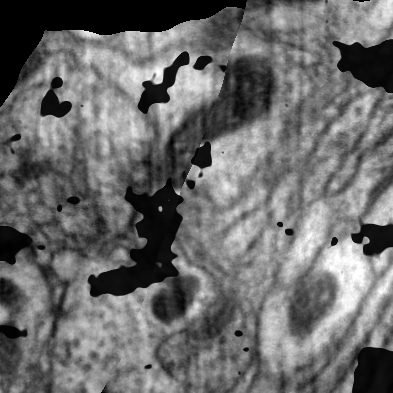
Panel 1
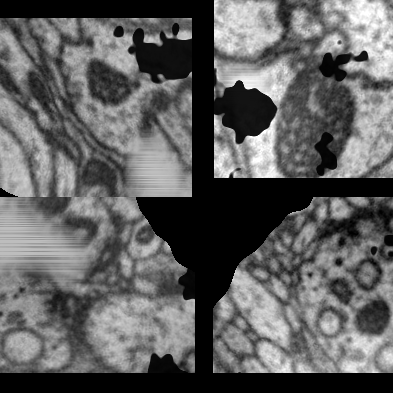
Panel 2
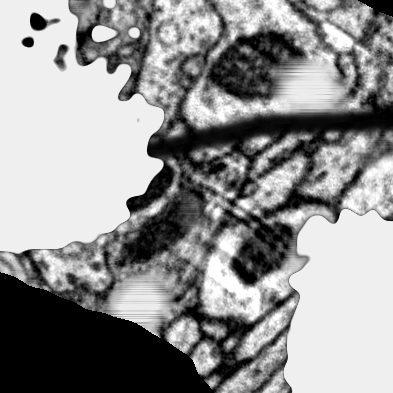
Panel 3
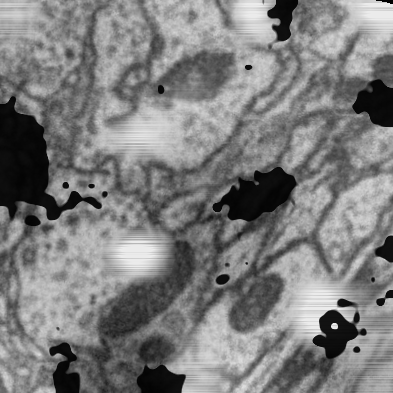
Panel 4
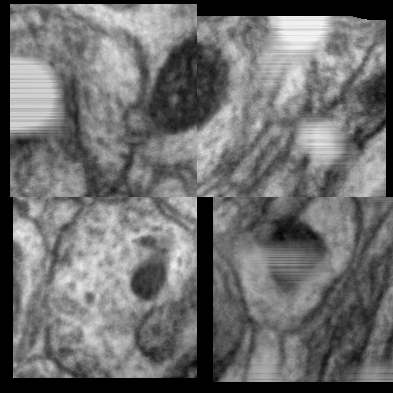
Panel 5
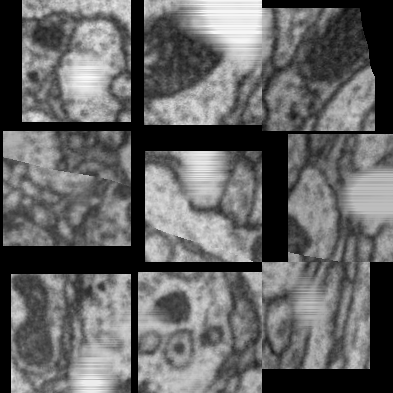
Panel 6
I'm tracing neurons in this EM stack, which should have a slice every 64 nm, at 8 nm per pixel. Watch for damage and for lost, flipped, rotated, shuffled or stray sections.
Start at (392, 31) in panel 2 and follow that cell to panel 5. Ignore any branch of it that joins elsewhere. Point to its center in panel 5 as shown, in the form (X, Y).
(110, 75)

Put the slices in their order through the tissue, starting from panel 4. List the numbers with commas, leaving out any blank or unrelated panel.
4, 3, 1, 5, 6, 2

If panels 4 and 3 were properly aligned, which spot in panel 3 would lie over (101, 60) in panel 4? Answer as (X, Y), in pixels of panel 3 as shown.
(156, 40)

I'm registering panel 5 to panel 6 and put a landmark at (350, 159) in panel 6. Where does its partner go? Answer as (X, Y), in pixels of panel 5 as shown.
(349, 195)

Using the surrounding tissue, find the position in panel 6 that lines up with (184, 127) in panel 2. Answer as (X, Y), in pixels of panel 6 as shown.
(239, 172)

